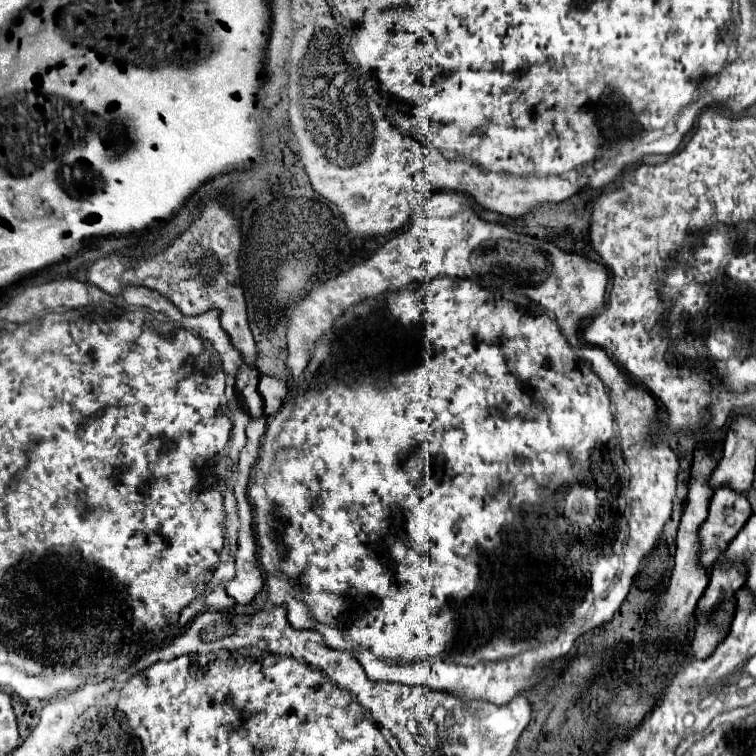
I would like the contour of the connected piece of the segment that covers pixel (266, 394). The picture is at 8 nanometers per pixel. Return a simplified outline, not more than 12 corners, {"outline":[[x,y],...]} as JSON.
{"outline":[[264,374],[258,392],[274,414],[286,396],[286,380]]}

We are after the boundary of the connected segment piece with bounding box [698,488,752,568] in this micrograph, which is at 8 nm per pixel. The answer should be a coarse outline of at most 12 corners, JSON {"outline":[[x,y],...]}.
{"outline":[[720,488],[698,528],[698,564],[712,568],[752,510]]}

